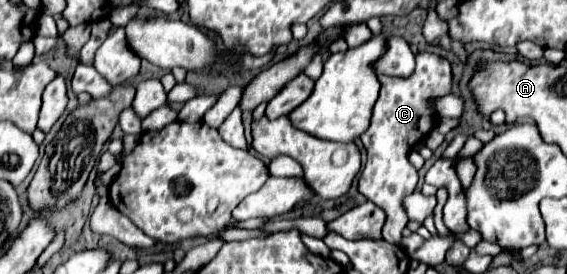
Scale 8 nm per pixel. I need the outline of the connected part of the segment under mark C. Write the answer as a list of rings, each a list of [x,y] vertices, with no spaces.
[[[418,53],[416,55],[416,69],[410,77],[390,77],[378,75],[382,85],[380,97],[374,105],[374,115],[370,121],[368,131],[360,135],[368,159],[358,181],[360,193],[368,197],[368,201],[376,203],[386,211],[386,225],[382,229],[382,237],[392,245],[400,243],[402,229],[408,223],[406,209],[402,209],[402,201],[416,189],[418,171],[410,165],[408,153],[410,149],[420,143],[436,123],[436,113],[430,107],[428,99],[448,95],[452,89],[452,71],[448,59],[436,53]]]

